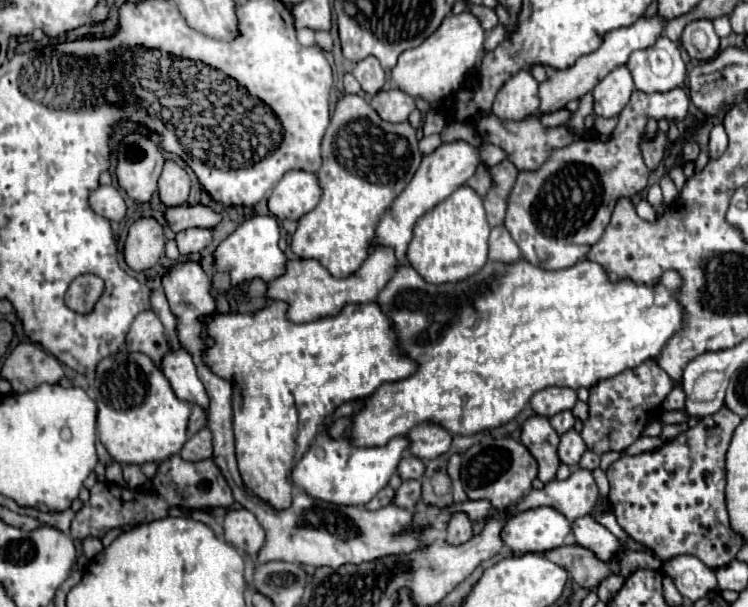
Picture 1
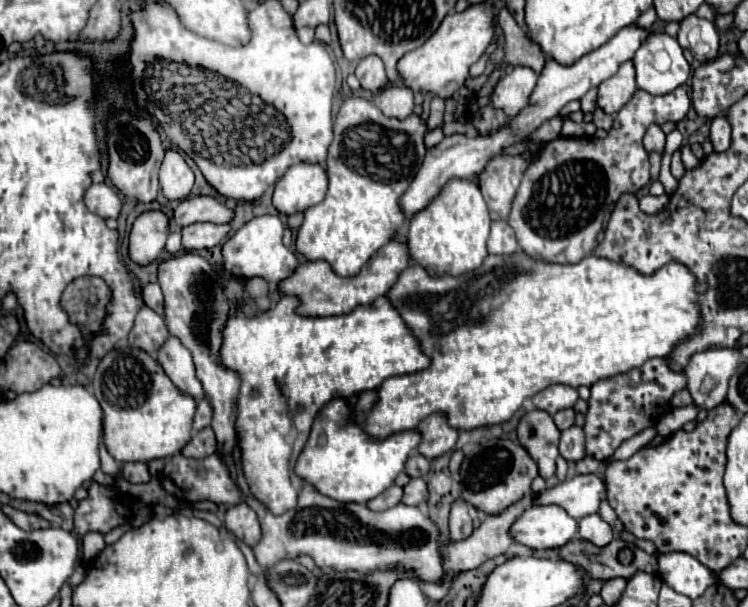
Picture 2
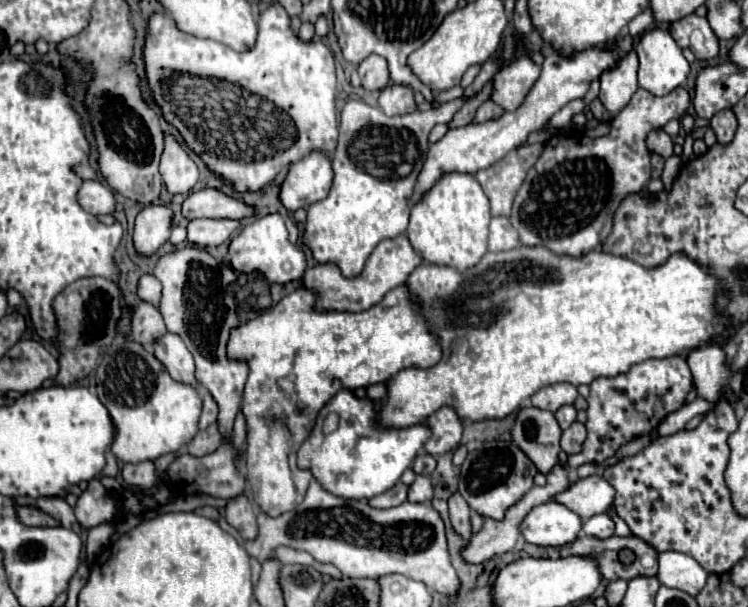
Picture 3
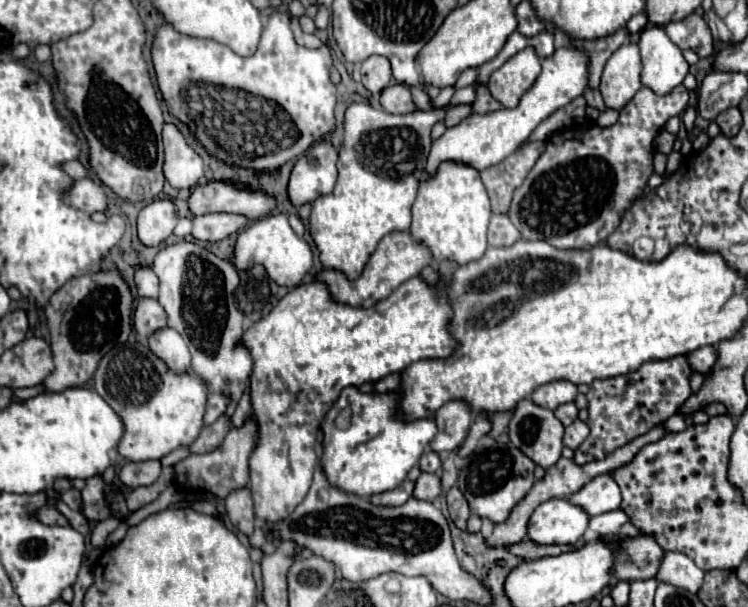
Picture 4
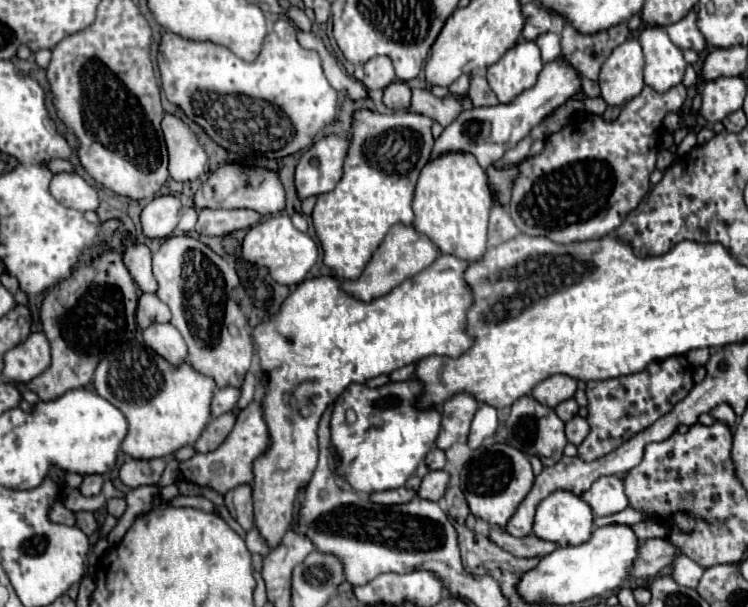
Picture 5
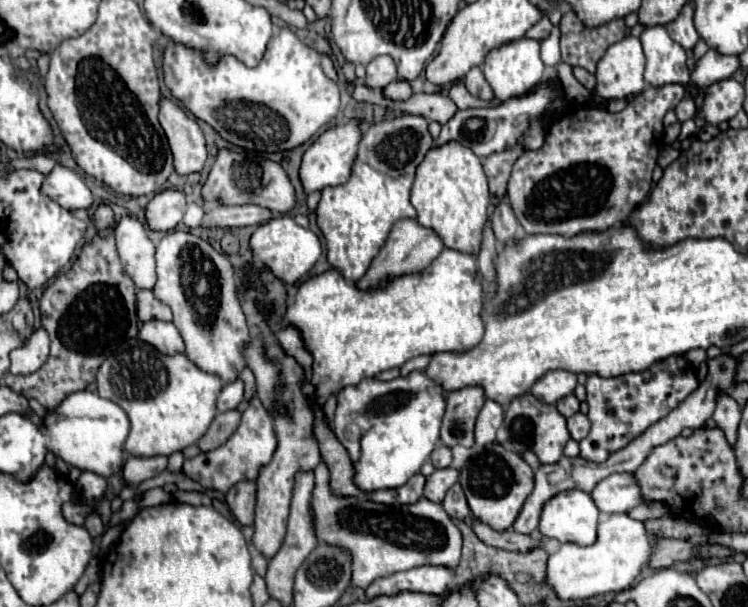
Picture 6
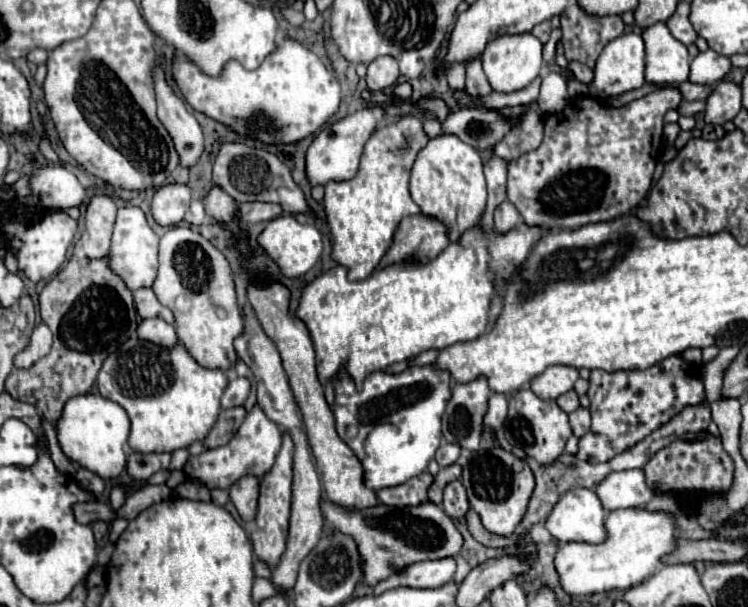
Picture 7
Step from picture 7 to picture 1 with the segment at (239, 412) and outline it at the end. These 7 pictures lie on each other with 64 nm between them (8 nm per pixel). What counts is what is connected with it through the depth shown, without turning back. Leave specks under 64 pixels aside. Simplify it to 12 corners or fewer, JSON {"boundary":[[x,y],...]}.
{"boundary":[[212,432],[188,438],[180,456],[192,462],[212,456]]}

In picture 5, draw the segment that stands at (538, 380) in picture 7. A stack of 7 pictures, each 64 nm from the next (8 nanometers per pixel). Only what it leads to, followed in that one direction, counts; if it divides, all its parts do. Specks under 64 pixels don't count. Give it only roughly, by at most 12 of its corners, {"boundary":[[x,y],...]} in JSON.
{"boundary":[[558,374],[532,390],[540,404],[554,408],[572,398],[576,380]]}

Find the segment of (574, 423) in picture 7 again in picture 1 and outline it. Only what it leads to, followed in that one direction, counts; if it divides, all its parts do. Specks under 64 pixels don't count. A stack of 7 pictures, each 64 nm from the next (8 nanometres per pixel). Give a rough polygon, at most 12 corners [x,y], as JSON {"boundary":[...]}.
{"boundary":[[574,428],[560,436],[558,456],[568,466],[584,452],[582,436]]}

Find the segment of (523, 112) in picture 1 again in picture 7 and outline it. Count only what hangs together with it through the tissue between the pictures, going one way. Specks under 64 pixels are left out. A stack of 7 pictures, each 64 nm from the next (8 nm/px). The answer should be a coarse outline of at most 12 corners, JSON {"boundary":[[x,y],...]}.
{"boundary":[[530,32],[490,40],[482,52],[496,92],[516,92],[552,72]]}

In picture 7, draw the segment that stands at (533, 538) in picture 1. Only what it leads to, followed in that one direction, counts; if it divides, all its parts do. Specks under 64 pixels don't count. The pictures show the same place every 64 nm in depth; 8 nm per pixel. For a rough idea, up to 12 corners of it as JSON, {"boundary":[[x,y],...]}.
{"boundary":[[592,488],[568,490],[544,526],[560,542],[606,540]]}

